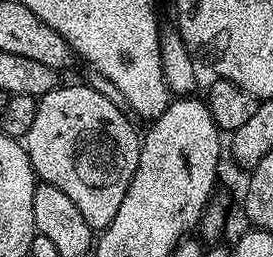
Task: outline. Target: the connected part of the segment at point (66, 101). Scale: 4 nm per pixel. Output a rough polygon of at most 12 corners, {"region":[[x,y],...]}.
{"region":[[90,86],[37,99],[35,179],[95,232],[116,220],[140,134]]}

